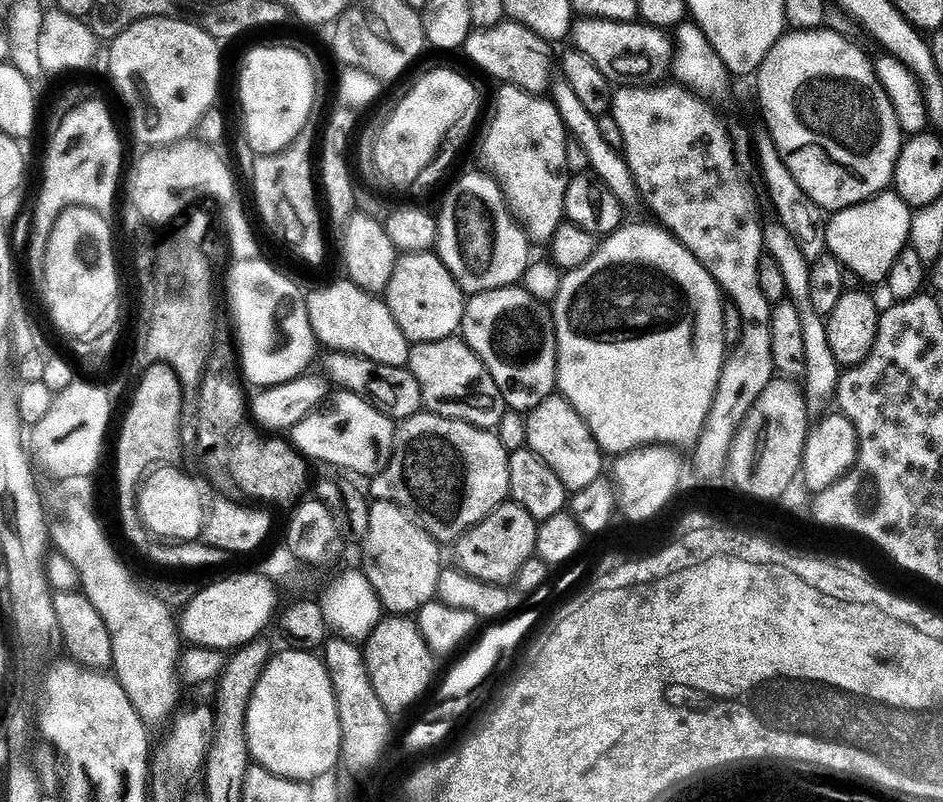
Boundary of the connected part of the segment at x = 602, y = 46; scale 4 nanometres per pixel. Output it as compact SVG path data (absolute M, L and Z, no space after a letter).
M580 18L575 21L570 33L575 51L586 54L613 85L628 85L637 88L660 86L674 68L674 40L665 29L651 28L643 22L619 20L594 20Z

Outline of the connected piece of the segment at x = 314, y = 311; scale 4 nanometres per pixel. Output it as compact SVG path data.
M341 280L341 284L307 293L309 318L317 341L332 352L352 353L386 366L406 368L413 345L406 334L402 334L398 322L394 322L394 314L390 314L387 303L373 293L362 291L351 280Z

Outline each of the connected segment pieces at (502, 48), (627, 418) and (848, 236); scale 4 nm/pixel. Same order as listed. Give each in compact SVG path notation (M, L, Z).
M505 22L496 28L473 31L465 42L463 51L485 72L504 86L520 88L531 96L544 96L554 88L552 75L557 75L558 60L552 57L553 45L526 26Z
M625 223L618 231L612 233L597 247L596 253L590 258L590 262L586 262L586 266L578 266L578 270L573 272L563 273L560 281L560 289L556 295L554 303L551 305L552 319L556 322L556 341L558 342L558 388L565 400L568 400L573 406L574 410L578 410L578 414L587 422L589 430L594 434L594 438L600 443L601 449L605 453L623 454L626 452L635 452L638 448L645 446L677 446L676 444L688 444L688 446L695 445L700 438L700 432L704 428L706 418L712 409L714 402L714 394L718 390L718 382L720 375L726 363L726 348L724 352L724 304L726 305L725 297L722 295L722 289L713 276L705 270L698 262L698 258L694 258L694 254L690 254L690 250L686 250L684 245L680 243L670 232L663 227L657 226L654 228L650 224L631 224Z
M885 190L873 200L831 213L826 224L826 248L865 285L887 281L894 258L909 247L913 209L895 191Z

